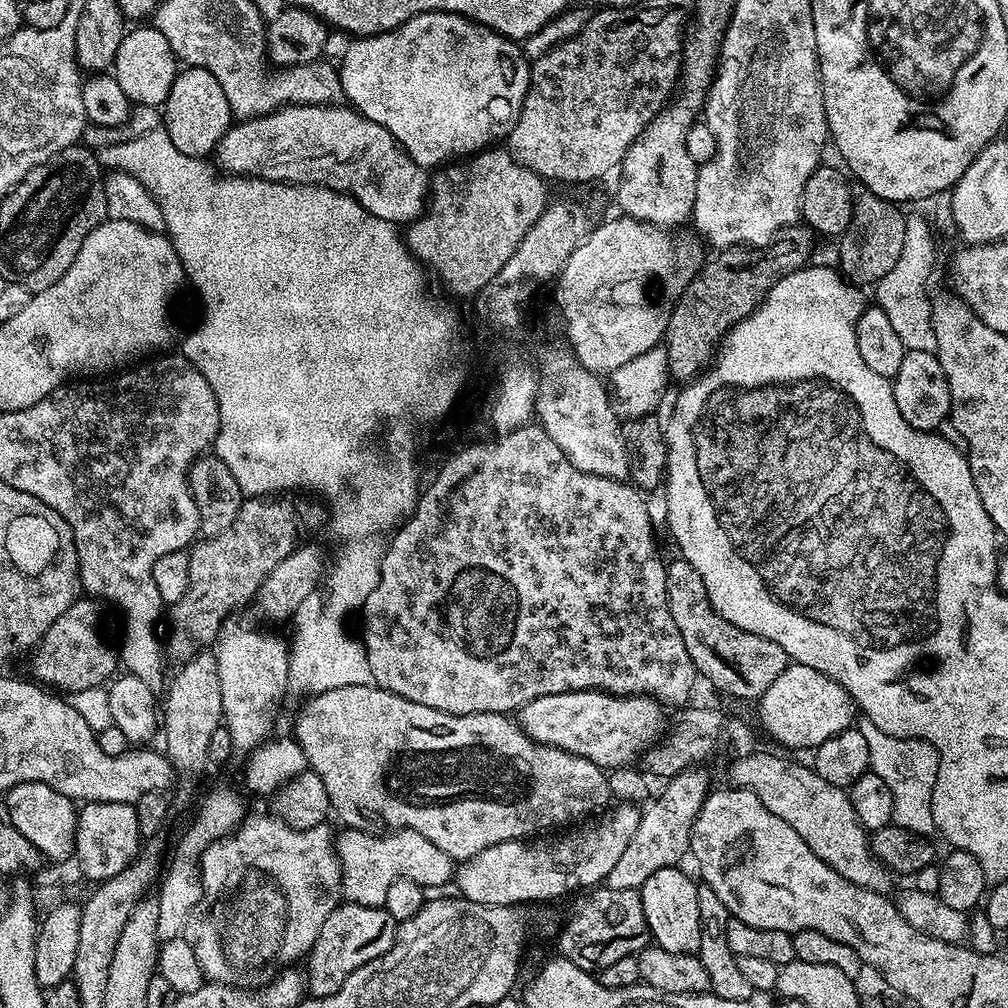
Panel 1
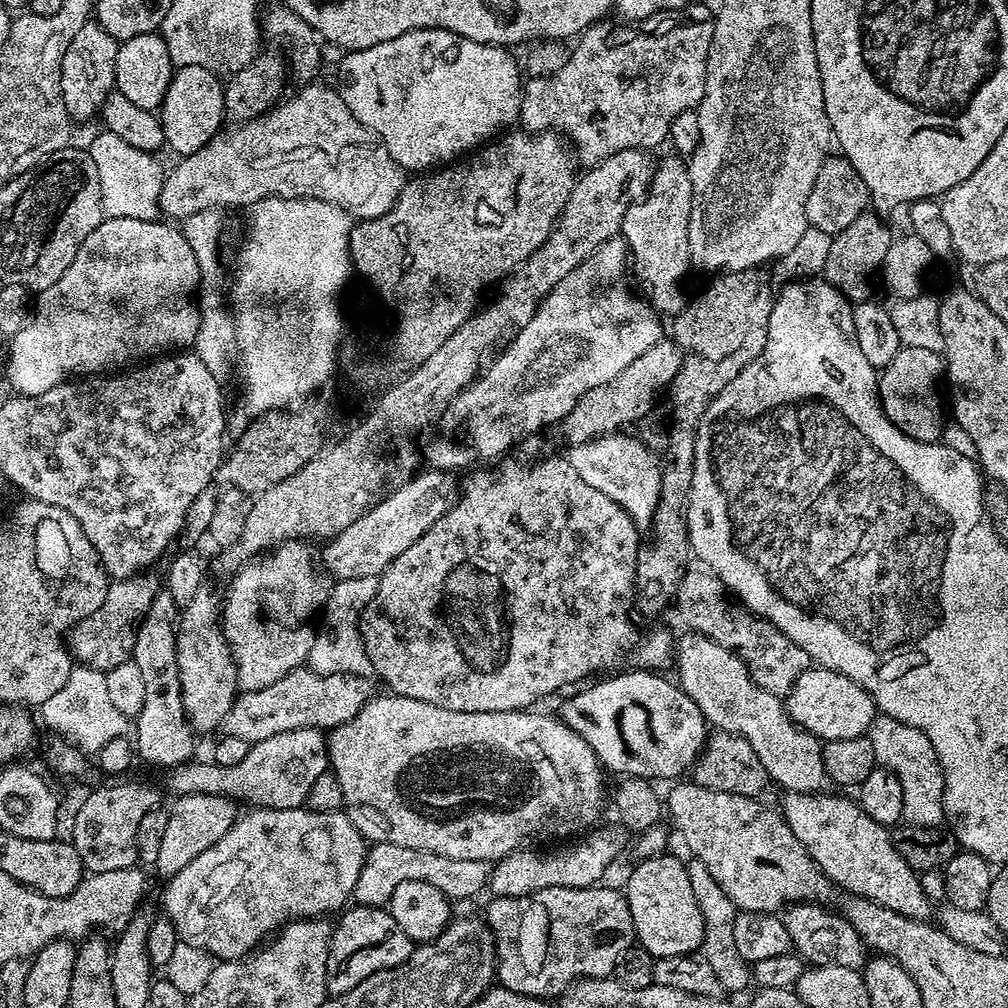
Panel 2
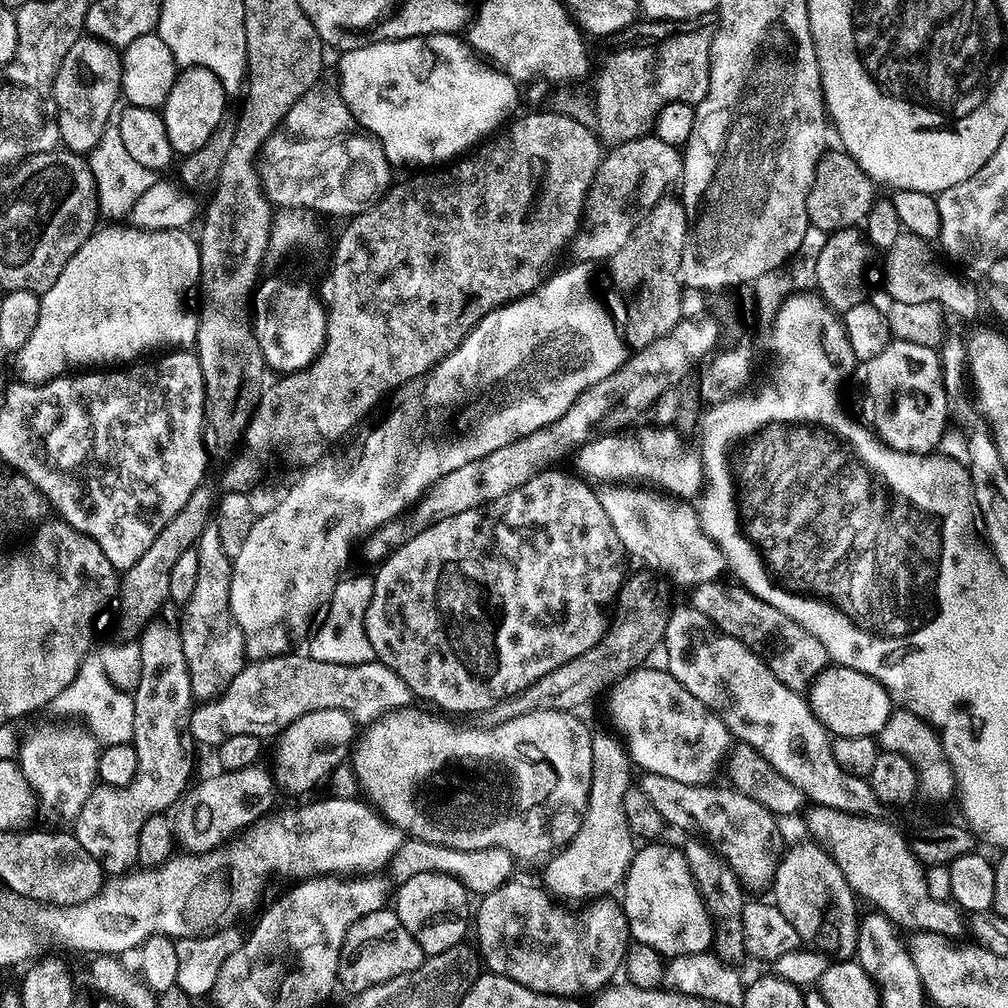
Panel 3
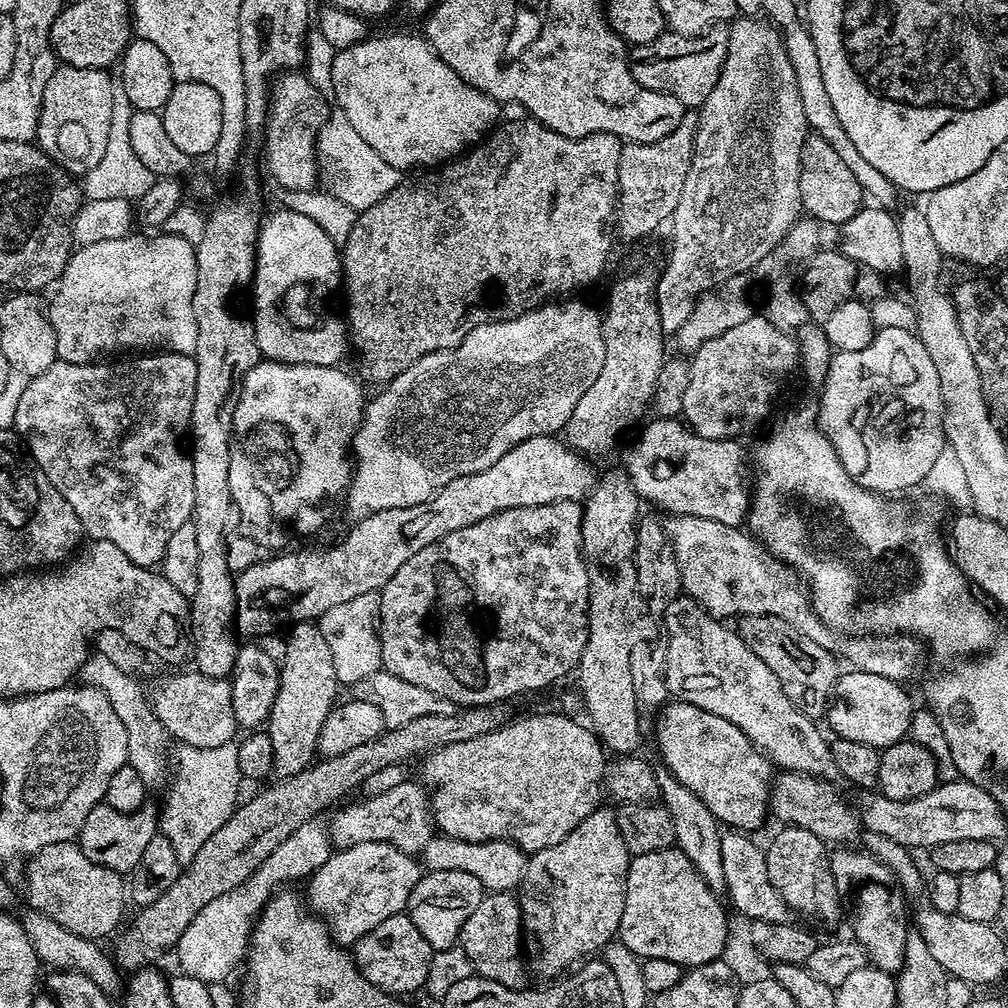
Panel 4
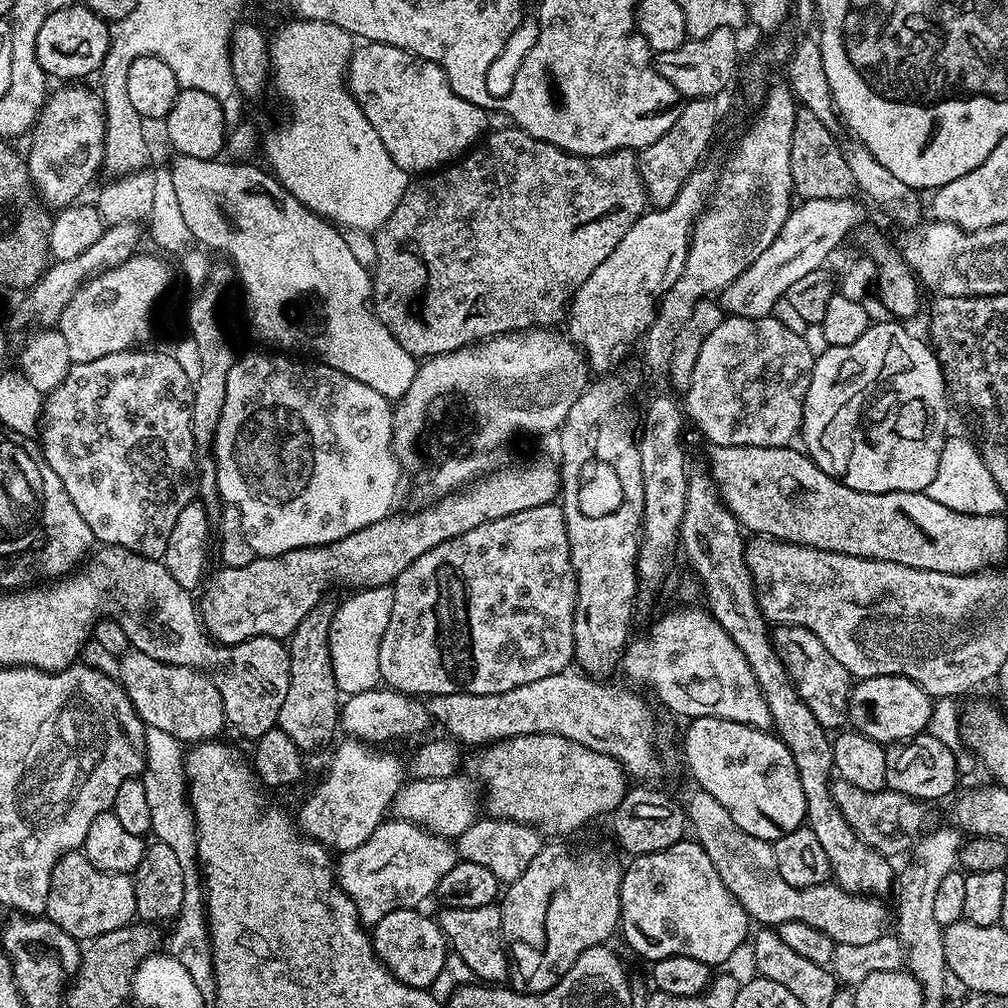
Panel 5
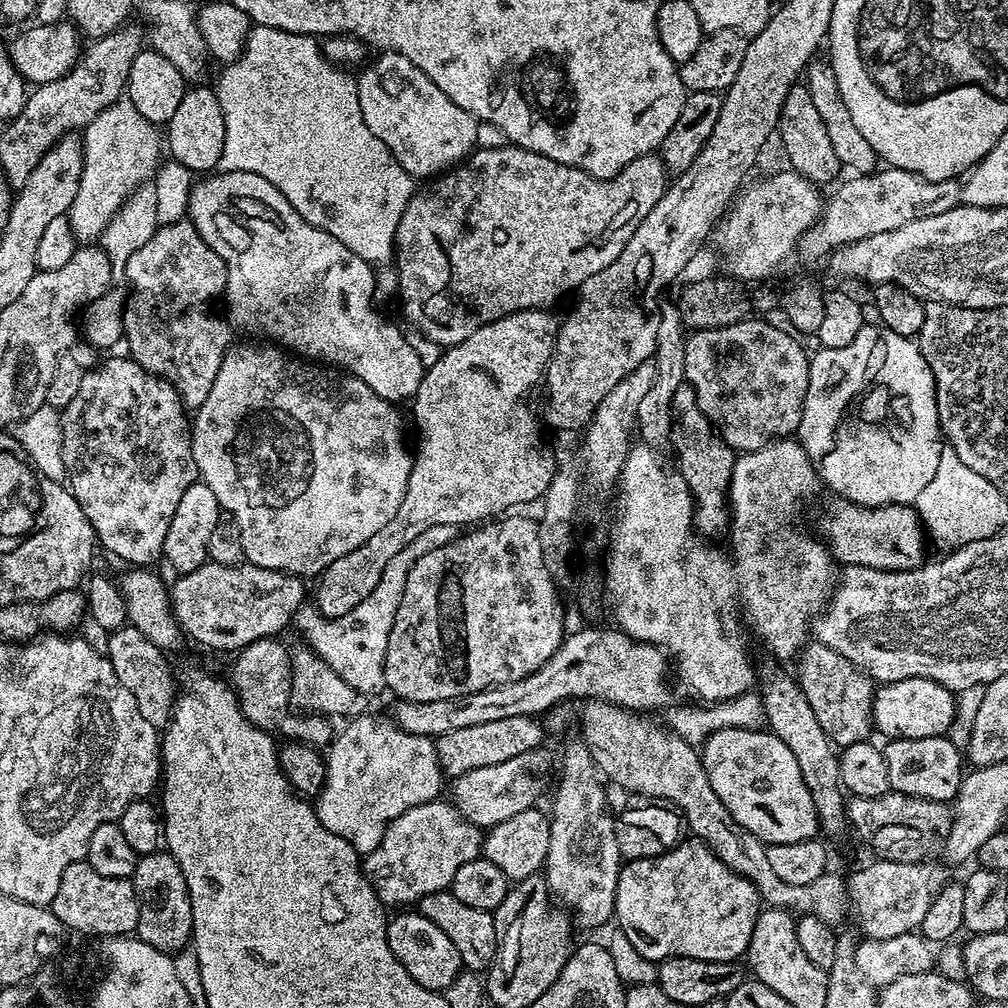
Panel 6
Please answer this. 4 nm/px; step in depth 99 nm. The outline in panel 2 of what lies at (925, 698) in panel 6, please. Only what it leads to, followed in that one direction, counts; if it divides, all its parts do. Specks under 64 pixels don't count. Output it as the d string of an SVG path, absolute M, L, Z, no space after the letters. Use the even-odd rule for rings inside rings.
M809 667L808 671L798 678L794 692L795 695L804 696L800 708L804 711L805 718L809 720L807 721L809 725L828 724L828 728L818 732L819 739L824 742L865 735L878 715L875 702L866 690L862 690L862 686L858 686L842 673L832 672L828 668Z

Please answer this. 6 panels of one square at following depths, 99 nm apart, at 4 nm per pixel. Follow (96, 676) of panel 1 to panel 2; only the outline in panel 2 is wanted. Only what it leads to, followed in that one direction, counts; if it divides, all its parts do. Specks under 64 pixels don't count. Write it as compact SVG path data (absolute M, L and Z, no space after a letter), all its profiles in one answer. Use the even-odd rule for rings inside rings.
M137 574L127 580L113 579L106 590L106 598L92 614L86 614L72 627L66 637L68 651L77 665L96 668L102 673L108 673L112 668L131 661L136 630L154 598L161 595L162 580L159 575Z

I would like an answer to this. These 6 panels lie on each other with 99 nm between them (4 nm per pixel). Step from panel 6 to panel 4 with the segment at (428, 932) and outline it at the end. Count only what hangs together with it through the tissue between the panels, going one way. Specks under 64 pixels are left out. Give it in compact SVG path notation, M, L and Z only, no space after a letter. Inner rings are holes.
M407 914L391 916L386 918L386 922L378 922L370 934L357 940L354 945L354 959L360 973L382 991L401 998L407 997L407 992L420 992L425 987L433 953L430 942L422 936L422 930L418 930Z

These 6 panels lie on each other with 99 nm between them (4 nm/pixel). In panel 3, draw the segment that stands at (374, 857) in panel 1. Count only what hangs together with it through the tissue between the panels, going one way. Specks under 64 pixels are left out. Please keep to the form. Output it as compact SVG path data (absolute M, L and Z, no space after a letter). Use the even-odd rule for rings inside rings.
M415 838L405 839L404 844L390 861L390 869L397 881L410 878L414 874L446 874L462 882L469 893L477 897L498 890L508 880L513 879L514 861L509 852L501 848L486 850L454 850L450 846L438 846L434 842L422 842Z

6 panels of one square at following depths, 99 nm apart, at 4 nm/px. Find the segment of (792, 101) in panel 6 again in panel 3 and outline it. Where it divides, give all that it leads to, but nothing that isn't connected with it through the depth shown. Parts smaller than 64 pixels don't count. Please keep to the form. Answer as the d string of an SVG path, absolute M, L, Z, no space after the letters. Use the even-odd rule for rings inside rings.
M843 150L825 151L814 170L814 182L810 186L810 194L806 198L806 214L808 223L818 230L829 234L843 228L855 228L863 225L874 201L877 189L873 180L854 162L854 158Z

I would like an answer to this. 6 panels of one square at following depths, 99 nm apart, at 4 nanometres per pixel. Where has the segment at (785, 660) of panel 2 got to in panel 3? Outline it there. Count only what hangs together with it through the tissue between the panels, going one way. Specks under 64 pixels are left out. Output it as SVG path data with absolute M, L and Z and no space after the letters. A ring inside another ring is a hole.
M724 582L700 584L691 591L691 607L696 608L719 632L730 638L738 638L759 660L790 690L807 693L821 672L829 667L826 646L818 642L798 622L786 618L782 610L774 610L770 602L762 602L754 593L743 586L726 586Z

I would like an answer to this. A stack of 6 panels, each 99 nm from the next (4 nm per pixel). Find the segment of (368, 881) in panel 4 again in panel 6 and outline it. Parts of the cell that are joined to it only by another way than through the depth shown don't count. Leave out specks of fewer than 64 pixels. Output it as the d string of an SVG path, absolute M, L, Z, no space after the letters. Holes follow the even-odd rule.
M437 798L414 806L406 810L382 834L382 842L372 852L363 857L362 867L368 881L375 888L378 898L386 905L400 904L396 906L412 906L426 894L442 892L452 887L454 874L458 874L459 868L466 862L477 859L481 855L484 846L485 833L476 825L470 823L462 813L458 811L455 804L444 798Z

